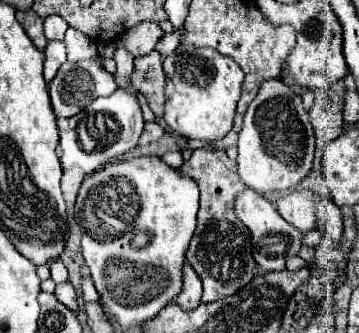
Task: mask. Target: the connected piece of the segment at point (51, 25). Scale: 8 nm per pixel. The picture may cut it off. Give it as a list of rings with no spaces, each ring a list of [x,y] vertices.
[[[48,16],[48,18],[44,20],[46,40],[64,40],[66,28],[68,28],[68,24],[66,24],[60,16]]]

